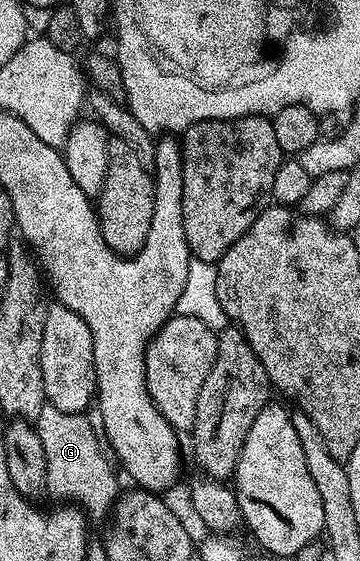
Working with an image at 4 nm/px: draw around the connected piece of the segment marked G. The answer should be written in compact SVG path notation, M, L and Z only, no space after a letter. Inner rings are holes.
M48 403L43 406L43 410L39 410L39 418L35 422L35 427L39 438L43 441L43 450L47 454L48 495L54 496L57 499L54 501L57 502L72 502L89 514L93 511L108 513L119 495L117 476L113 473L114 465L111 462L109 465L101 450L102 441L99 439L98 431L96 434L87 417L88 415L80 412L64 412Z

